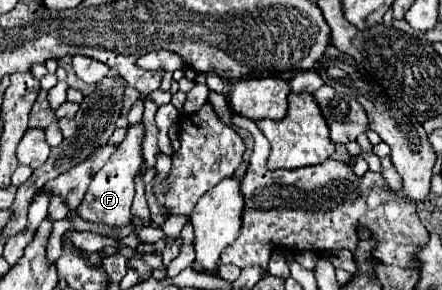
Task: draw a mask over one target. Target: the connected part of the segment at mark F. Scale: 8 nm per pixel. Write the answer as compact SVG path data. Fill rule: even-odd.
M142 124L130 126L124 142L110 156L110 160L102 166L102 170L92 178L88 192L76 210L82 220L106 224L110 228L122 228L132 222L130 206L132 206L132 198L134 198L134 176L140 172L142 162L144 162L142 160L142 134L144 134Z

